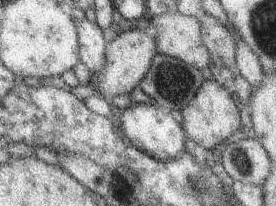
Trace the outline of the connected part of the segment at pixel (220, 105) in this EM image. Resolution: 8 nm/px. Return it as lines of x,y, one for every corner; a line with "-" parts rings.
205,81
196,95
189,101
189,104
181,109
184,117
181,126
186,138
194,142
196,146
199,145
207,150
215,148
216,145
221,143
227,143
227,139
242,128
241,107
236,106
231,95
218,82

